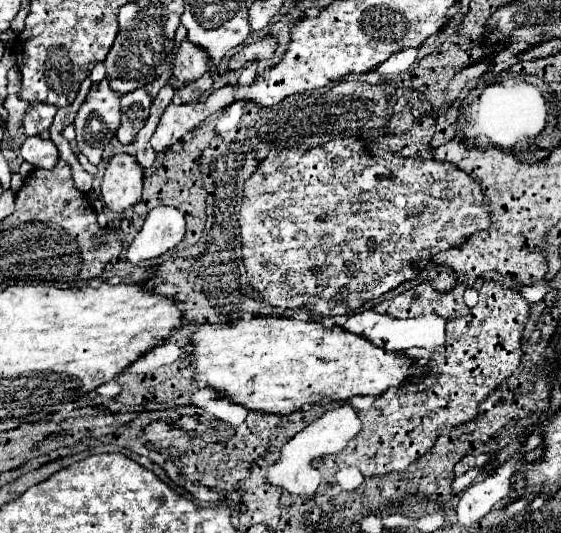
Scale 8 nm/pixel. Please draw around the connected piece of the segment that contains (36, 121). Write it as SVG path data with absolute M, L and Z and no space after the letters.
M34 103L32 109L24 117L24 131L26 135L40 135L52 125L52 119L56 115L56 107L44 105L44 103Z

